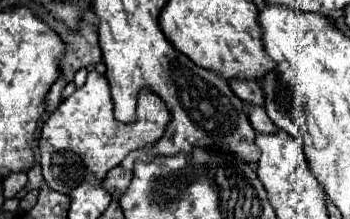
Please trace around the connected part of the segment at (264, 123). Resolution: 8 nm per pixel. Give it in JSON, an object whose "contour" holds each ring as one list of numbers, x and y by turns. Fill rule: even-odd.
{"contour":[[252,103,248,105,248,119,250,119,252,127,260,133,276,133,278,131,278,127,268,119,264,107,260,107,260,105,252,105]]}

